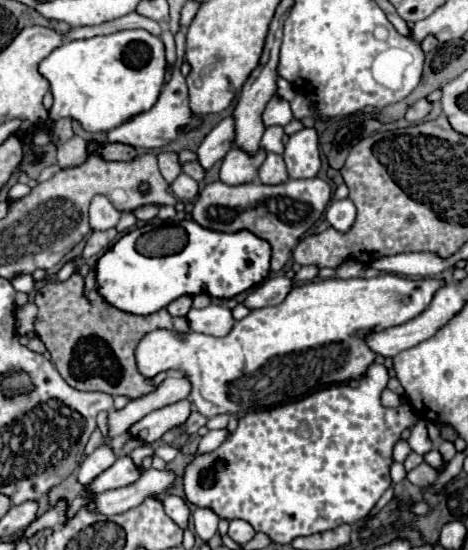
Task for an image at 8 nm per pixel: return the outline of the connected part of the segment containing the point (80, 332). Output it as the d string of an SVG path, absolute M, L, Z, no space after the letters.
M75 270L65 282L49 282L37 290L35 304L39 314L35 318L35 334L45 344L51 362L69 386L85 392L107 392L113 398L127 396L129 400L137 400L139 392L149 392L155 386L155 380L145 380L137 372L133 350L139 338L157 328L187 332L187 320L173 318L167 310L135 316L107 304L103 298L89 302L83 294L83 284L81 272Z

